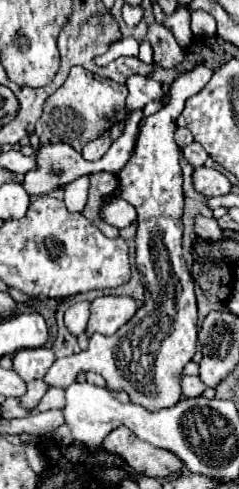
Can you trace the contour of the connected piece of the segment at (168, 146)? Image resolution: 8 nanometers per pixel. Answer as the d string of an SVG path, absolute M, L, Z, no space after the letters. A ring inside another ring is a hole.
M195 65L191 71L181 73L169 87L169 101L153 115L145 117L145 121L141 123L139 129L139 137L137 137L137 145L135 145L135 153L133 157L127 161L127 165L117 173L119 177L119 189L117 195L123 197L125 201L129 201L135 209L137 209L137 269L141 273L141 281L145 285L145 303L143 307L133 315L133 319L129 319L129 323L125 323L117 333L113 335L101 335L101 333L93 333L89 339L89 347L85 351L81 351L79 355L71 355L71 357L63 357L57 359L51 369L45 373L43 381L49 387L61 387L67 389L77 378L77 369L89 369L95 373L101 373L103 379L107 381L107 389L113 393L125 391L131 399L131 403L145 407L147 411L159 411L159 409L167 409L179 403L181 395L181 373L185 363L189 363L195 355L197 349L197 305L195 305L195 293L193 293L193 283L191 283L191 275L185 267L185 261L181 257L181 235L183 235L183 225L181 225L181 213L183 213L183 191L181 191L181 183L183 183L183 175L181 175L181 165L179 165L179 147L173 139L175 129L177 129L177 117L185 107L185 101L189 97L193 97L195 93L199 93L209 79L213 77L213 69L205 67L205 65ZM149 353L155 357L153 363L153 383L155 383L155 393L149 395Z

